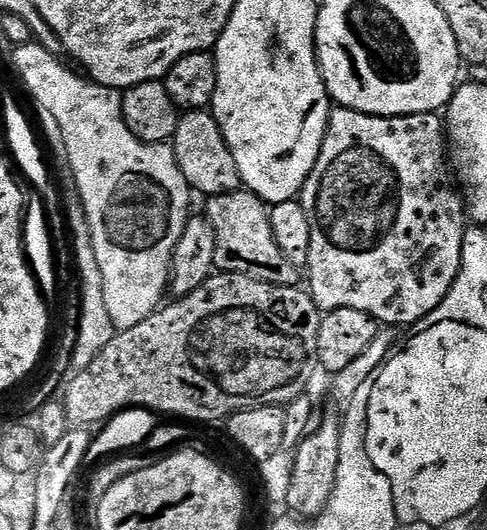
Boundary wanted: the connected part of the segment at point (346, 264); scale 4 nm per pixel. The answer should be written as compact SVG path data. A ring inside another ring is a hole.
M343 107L333 108L329 112L328 130L320 154L298 198L306 211L306 219L310 219L310 255L306 266L306 285L308 281L307 288L312 294L312 302L324 313L332 313L335 309L366 311L366 315L370 315L381 326L411 327L426 315L430 315L430 311L434 311L434 307L438 307L438 303L446 299L462 263L466 210L463 196L450 176L450 161L446 156L446 125L438 118L436 113L415 113L409 117L372 117L368 113L359 113Z

